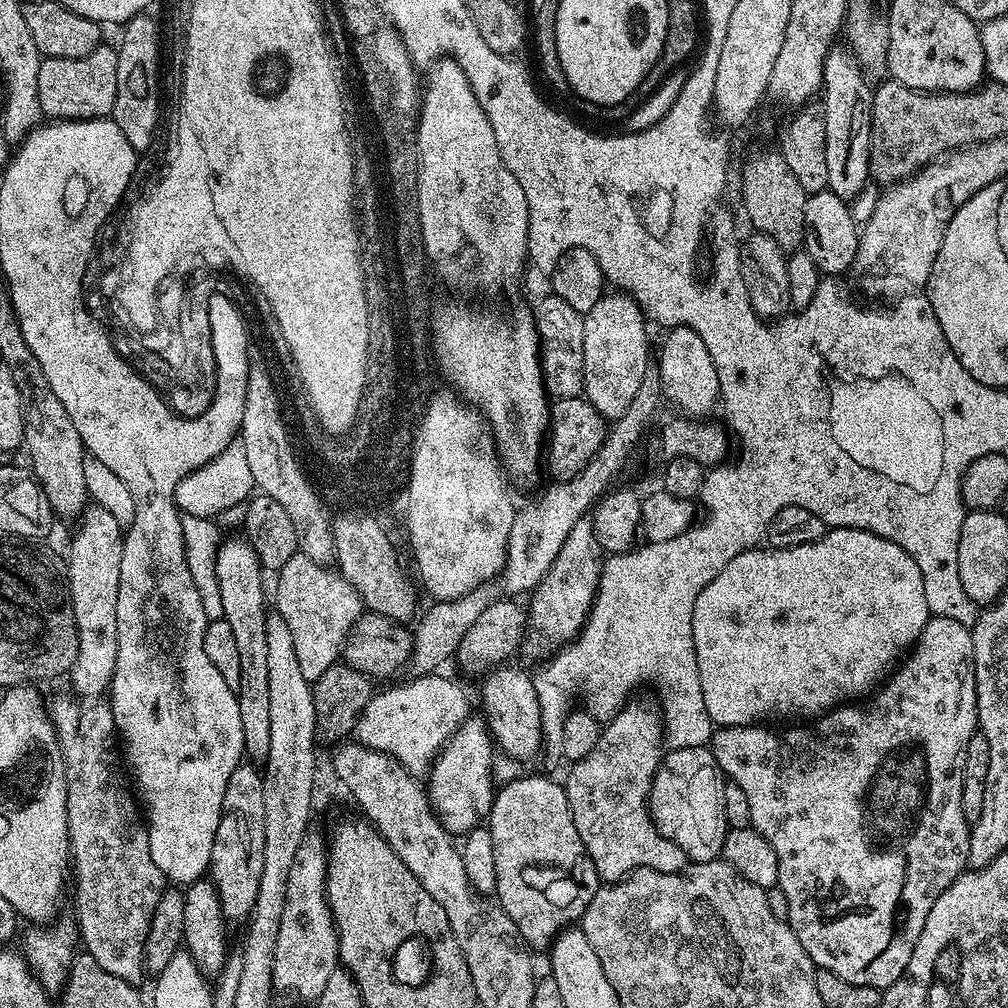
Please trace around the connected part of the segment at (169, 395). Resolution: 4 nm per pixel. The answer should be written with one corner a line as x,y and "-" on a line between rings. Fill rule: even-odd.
194,266
194,269
192,278
178,276
174,286
158,286
156,282
152,290
154,318
148,328
128,322
118,312
114,298
110,298
104,286
93,285
86,290
88,312
105,327
117,352
151,382
177,416
183,416
186,420
201,416
211,406
216,393
216,359
210,330
209,302
217,291
218,276
204,269
204,279
198,286
196,280
200,280
198,276
202,276
203,269
200,266

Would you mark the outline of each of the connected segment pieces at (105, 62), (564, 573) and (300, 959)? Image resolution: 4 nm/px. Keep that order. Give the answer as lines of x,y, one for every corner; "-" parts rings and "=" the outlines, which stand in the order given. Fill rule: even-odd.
101,46
82,58
41,59
38,70
38,102
42,106
44,116
53,121
61,120
102,120
112,115
114,98
118,98
118,58
116,48
=
591,519
577,522
566,542
562,542
562,550
558,550
554,566
550,566
540,585
530,592
532,601
526,604
528,622
522,645
523,654
544,658
580,635
600,585
600,567
605,559
606,553
600,547
=
316,830
309,831
302,846
294,857
290,869
290,879
286,882
286,906
282,909
282,922
278,925
278,946
274,946
274,968
272,986
277,993
285,992
288,996
297,996
300,1000
319,1001
322,990
330,974
340,964
340,943
336,933
336,923
328,905
326,894
326,874
328,873
328,849
325,837
320,837

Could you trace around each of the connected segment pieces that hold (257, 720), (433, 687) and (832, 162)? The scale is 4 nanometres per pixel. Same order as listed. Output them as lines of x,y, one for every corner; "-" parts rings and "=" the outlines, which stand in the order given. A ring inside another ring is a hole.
225,539
217,552
217,578
218,590
222,593
222,610
224,620
230,622
230,630
234,630
234,639
238,645
238,659
242,669
242,678
239,688
235,689
238,702
238,715
242,718
242,742
244,743
244,756
251,763
263,766
268,762
270,754
270,684
269,671
266,667
266,618
268,612
264,608
264,576
265,569
260,566
260,559
247,539
=
441,674
412,676
409,684
393,683
385,692
377,691
355,726
354,736
367,748
393,756
411,776
423,777
448,739
469,719
468,700
452,680
=
834,46
828,51
822,85
822,103
826,114
827,191
838,194
838,198
849,202
855,201
855,196
870,184
873,91
873,85
861,71
851,48

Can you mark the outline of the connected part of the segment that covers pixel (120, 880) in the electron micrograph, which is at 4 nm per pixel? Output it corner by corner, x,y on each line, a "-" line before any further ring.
67,694
68,696
56,696
52,700
52,705
47,705
46,712
50,717
52,724
56,727
56,739
60,741
60,753
64,755
64,770
68,774
68,842
70,845
70,864
74,869
74,880
76,876
76,917
75,921
78,923
78,936
82,941
82,948
87,955
90,955
94,958
94,962
98,962
98,966
102,966
102,970
108,971
110,974
114,974
114,978
122,978
126,982
130,982
134,985
139,985
141,983
140,979
143,976
146,976
146,965
144,963
144,943
146,942
146,934
150,930
150,918
154,918
154,906
158,906
158,898
162,898
162,894
166,891
166,881
164,879
164,875
162,874
162,870
158,870
158,866
154,866
154,858
150,858
150,842
148,841
148,825
146,823
145,817
142,815
141,805
138,803
137,797
134,795
133,789
129,787
127,788
124,785
124,780
120,777
120,772
116,769
116,756
112,753
112,736
114,740
114,733
116,732
116,723
114,722
114,718
112,717
111,707
107,703
104,704
96,704
93,708
83,708
81,701
77,699
75,695

